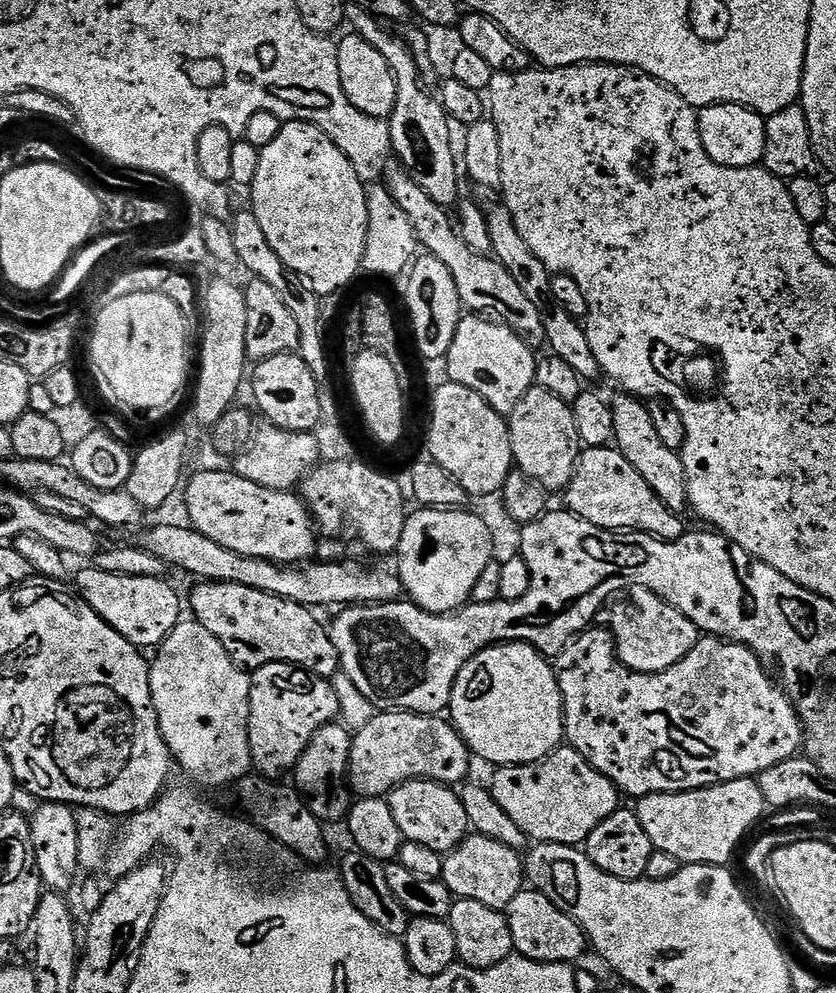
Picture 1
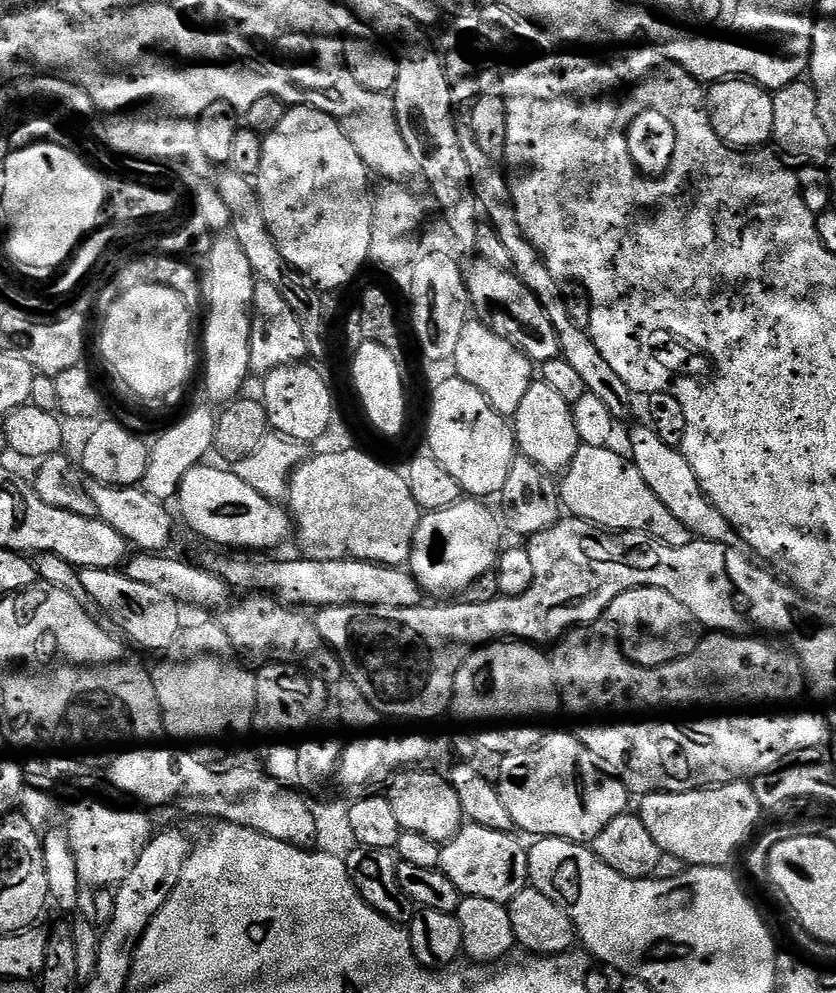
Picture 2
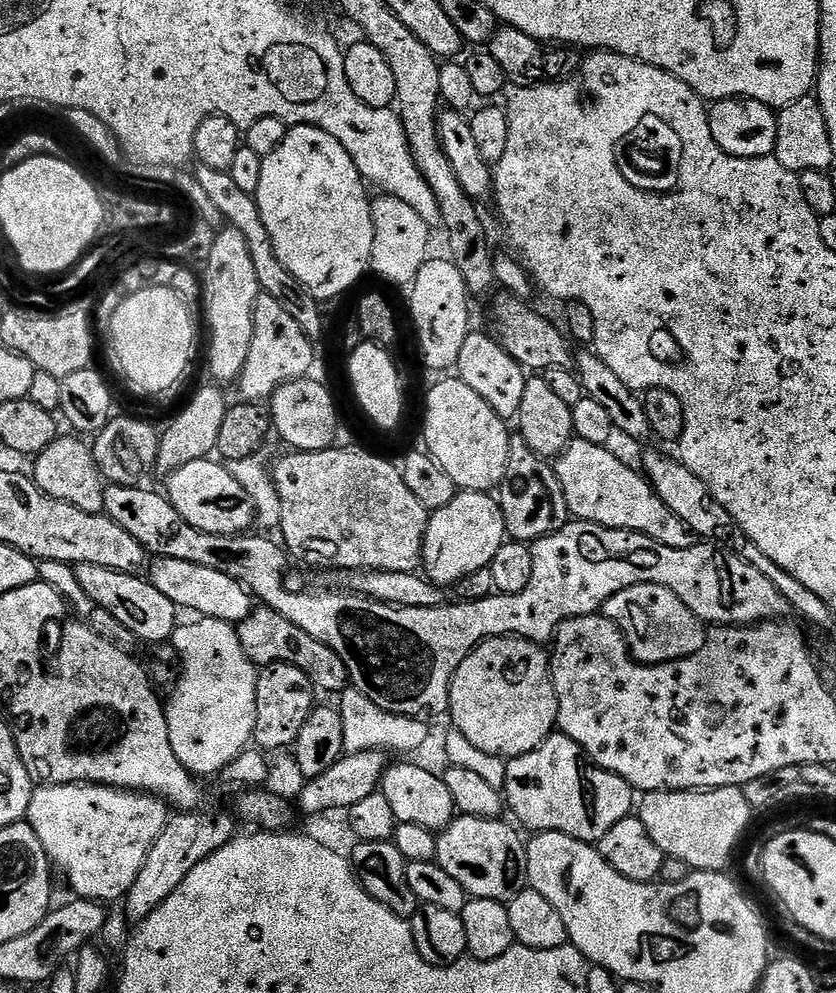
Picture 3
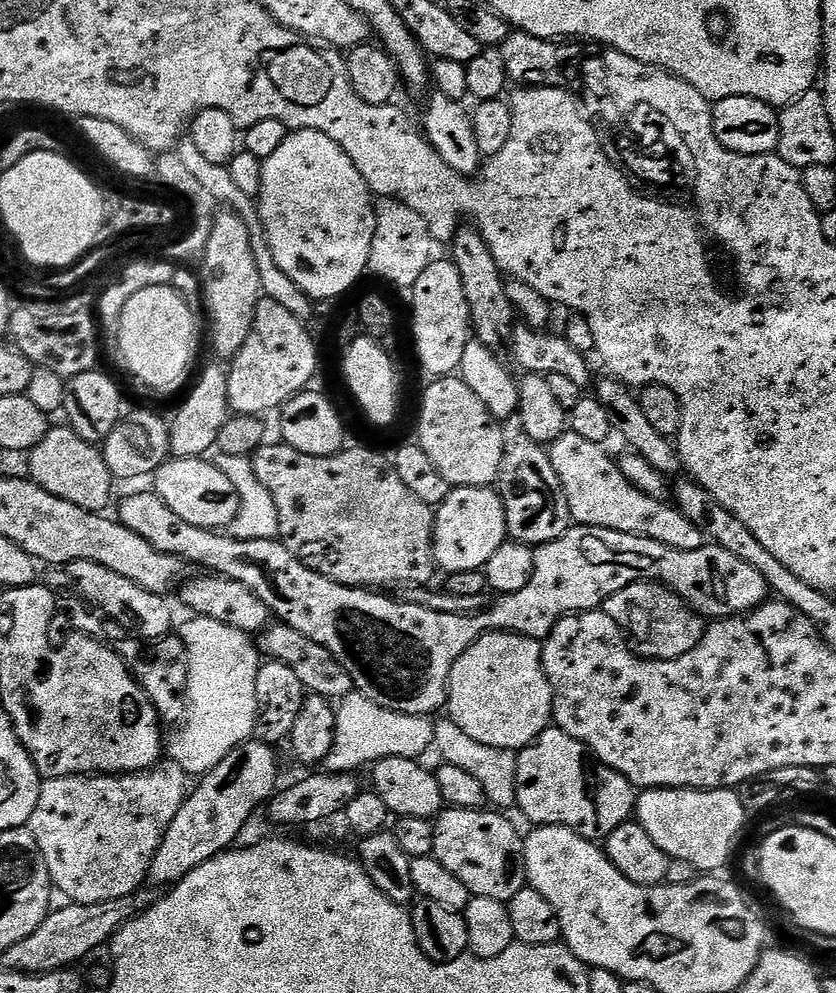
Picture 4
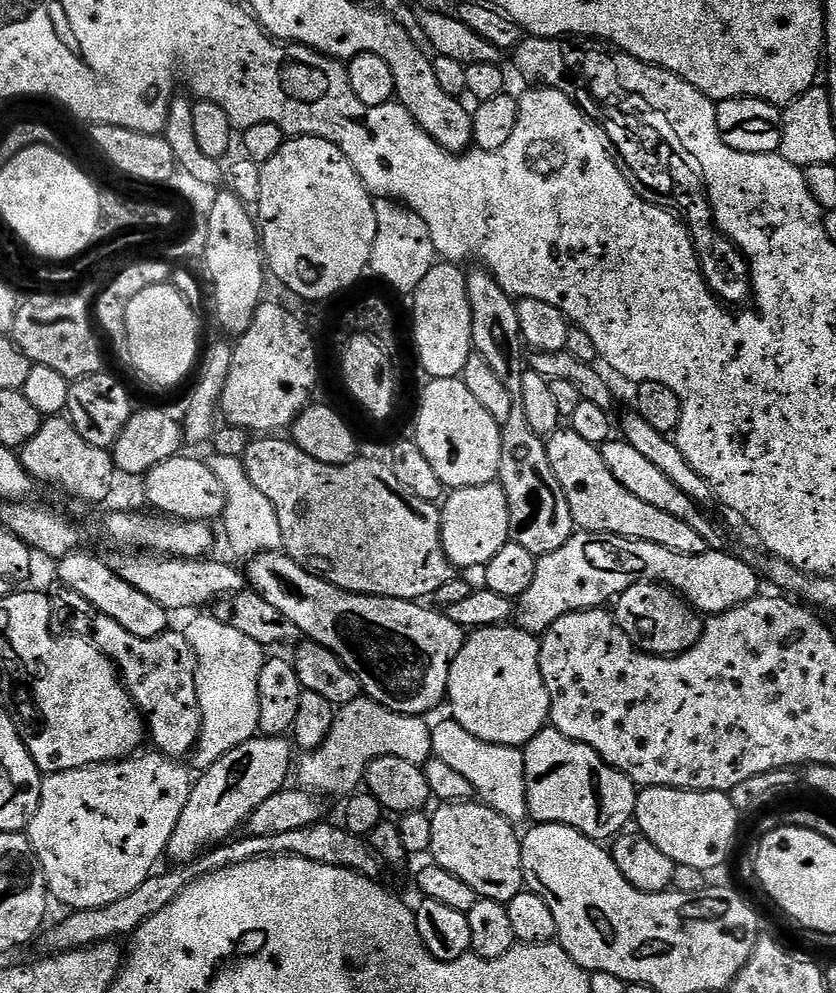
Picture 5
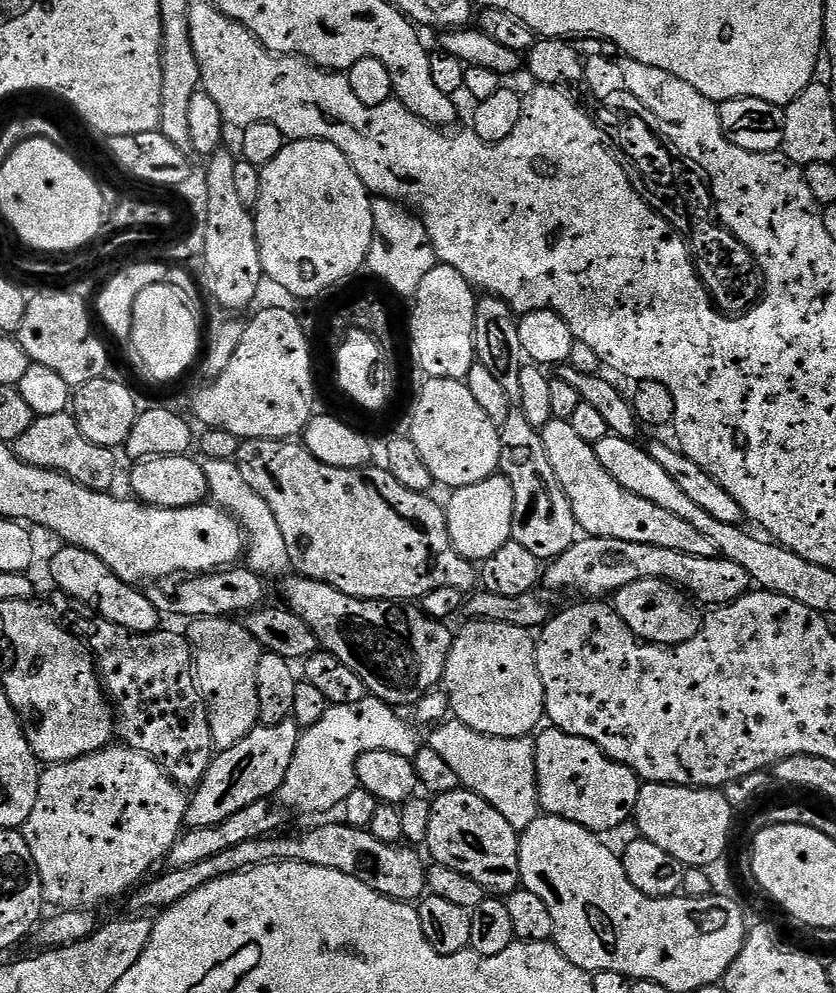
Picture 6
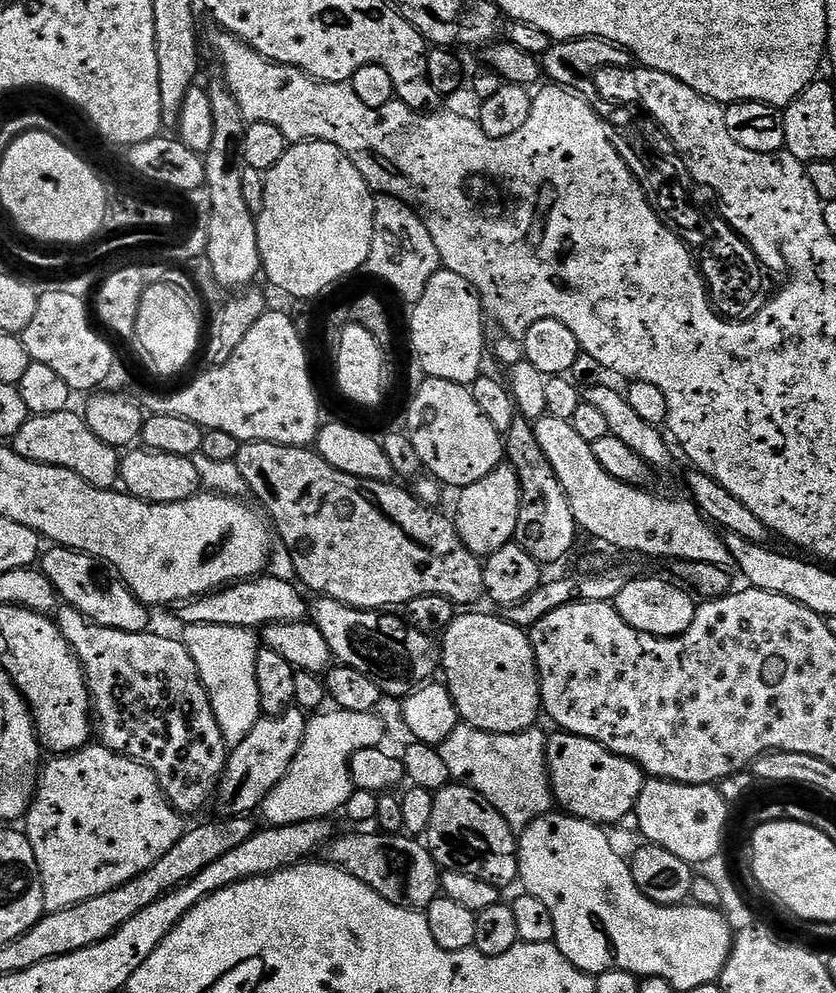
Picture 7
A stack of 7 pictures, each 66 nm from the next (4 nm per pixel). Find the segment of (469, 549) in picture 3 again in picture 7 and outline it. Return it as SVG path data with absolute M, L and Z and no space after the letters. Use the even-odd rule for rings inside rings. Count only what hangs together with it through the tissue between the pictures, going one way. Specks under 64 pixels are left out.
M501 463L499 468L486 474L486 478L459 489L458 496L460 501L456 504L454 523L462 542L475 556L487 558L502 550L502 546L515 541L520 509L520 482L511 464Z

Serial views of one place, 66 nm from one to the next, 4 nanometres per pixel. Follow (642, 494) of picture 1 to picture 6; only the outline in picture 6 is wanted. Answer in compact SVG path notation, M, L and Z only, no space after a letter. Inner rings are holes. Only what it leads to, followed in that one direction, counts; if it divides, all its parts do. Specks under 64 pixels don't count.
M554 418L543 428L540 437L550 457L550 467L572 503L574 518L581 533L598 538L614 538L618 542L638 542L642 546L662 546L662 550L678 550L678 554L698 558L717 555L714 542L694 530L690 522L682 522L682 518L670 514L670 510L662 510L662 506L654 506L654 502L646 502L646 498L622 490L622 486L603 469L602 462L598 462L592 445L578 438L571 422Z

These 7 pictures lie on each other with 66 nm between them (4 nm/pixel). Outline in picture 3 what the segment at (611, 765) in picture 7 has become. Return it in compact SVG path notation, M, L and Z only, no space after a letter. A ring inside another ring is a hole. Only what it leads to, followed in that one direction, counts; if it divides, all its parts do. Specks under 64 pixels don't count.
M563 734L548 736L532 752L511 757L506 763L502 795L507 811L516 815L517 825L525 824L536 834L561 832L591 845L634 812L634 789L618 774L590 763L578 742Z

